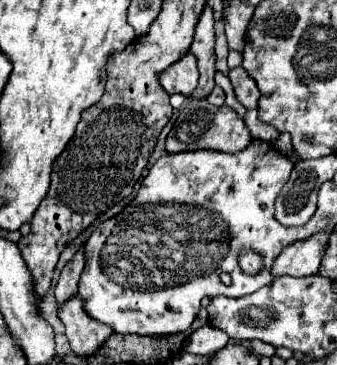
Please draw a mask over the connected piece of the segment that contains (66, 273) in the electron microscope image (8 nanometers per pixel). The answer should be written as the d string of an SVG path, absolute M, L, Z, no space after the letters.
M79 249L75 253L75 257L61 271L61 277L59 277L57 285L55 285L57 305L63 305L73 295L77 295L77 283L79 283L81 273L83 273L83 249Z

